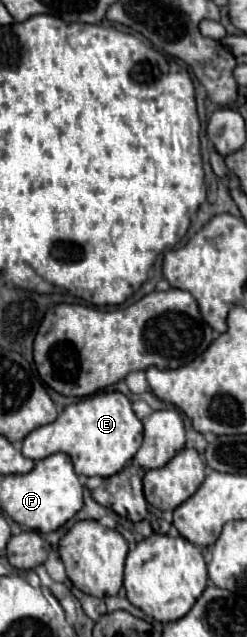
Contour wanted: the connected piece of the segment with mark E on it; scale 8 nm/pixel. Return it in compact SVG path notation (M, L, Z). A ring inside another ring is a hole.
M105 391L71 403L63 409L59 419L37 427L23 441L23 455L39 461L57 451L73 459L75 473L85 477L109 477L123 471L135 457L143 443L143 423L137 419L131 401L119 391Z

